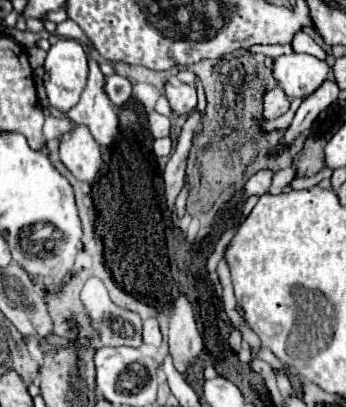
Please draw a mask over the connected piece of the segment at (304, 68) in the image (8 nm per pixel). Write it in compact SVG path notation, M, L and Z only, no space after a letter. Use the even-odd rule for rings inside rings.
M306 53L276 57L272 71L284 93L300 99L312 95L328 77L328 65Z

